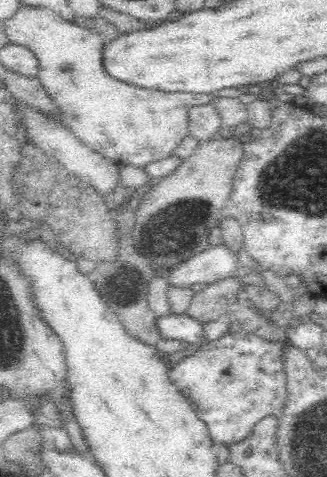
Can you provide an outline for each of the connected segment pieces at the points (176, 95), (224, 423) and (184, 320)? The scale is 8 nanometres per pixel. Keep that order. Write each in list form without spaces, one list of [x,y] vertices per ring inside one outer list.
[[[21,5],[18,12],[5,23],[5,31],[10,42],[29,48],[36,54],[40,63],[37,77],[46,87],[48,94],[62,111],[62,121],[74,137],[93,152],[108,158],[118,166],[146,168],[154,162],[172,156],[176,148],[189,136],[190,108],[212,103],[216,92],[164,92],[158,88],[142,88],[116,78],[106,65],[106,40],[108,33],[92,30],[62,18],[56,11],[45,8],[32,8]]]
[[[240,327],[238,332],[224,332],[220,338],[202,344],[189,356],[169,364],[169,378],[207,423],[213,442],[230,446],[250,436],[260,420],[281,414],[288,398],[286,364],[288,356],[296,350],[299,350],[298,345],[289,335],[286,340],[266,340]]]
[[[187,314],[159,317],[157,325],[164,338],[183,338],[193,345],[204,340],[204,322]]]

